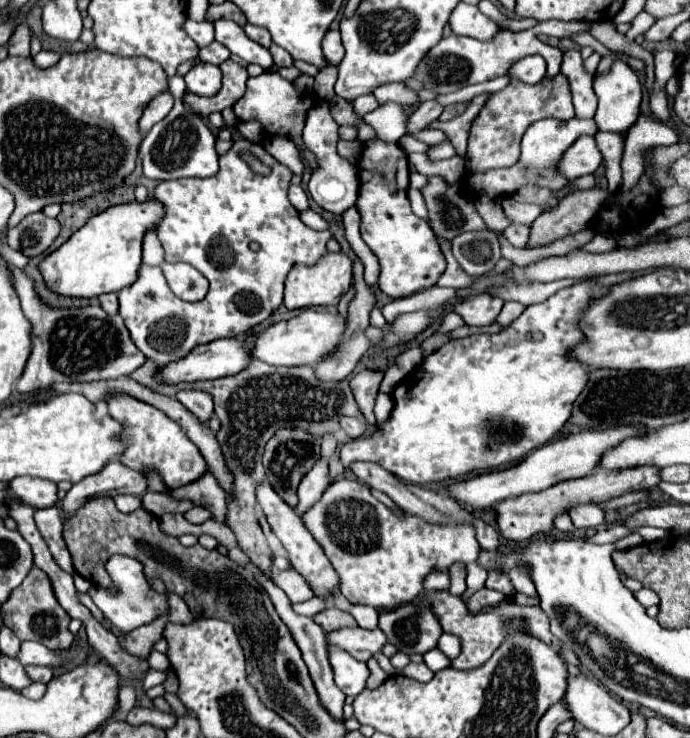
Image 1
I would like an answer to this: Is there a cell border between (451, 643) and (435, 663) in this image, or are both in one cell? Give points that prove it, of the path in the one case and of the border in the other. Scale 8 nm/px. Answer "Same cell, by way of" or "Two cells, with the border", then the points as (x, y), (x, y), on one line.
Two cells, with the border (437, 646), (442, 650), (442, 653), (446, 657), (449, 657), (451, 660)

